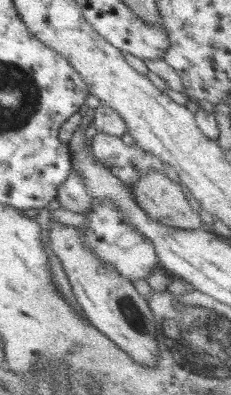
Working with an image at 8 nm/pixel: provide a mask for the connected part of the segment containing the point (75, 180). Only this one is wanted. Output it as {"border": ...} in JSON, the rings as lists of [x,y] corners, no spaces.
{"border":[[[71,168],[66,181],[58,186],[57,200],[61,208],[86,214],[92,207],[92,196],[85,186],[83,175],[77,170]]]}

